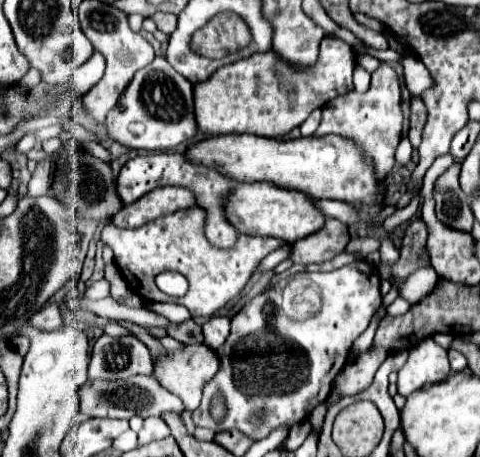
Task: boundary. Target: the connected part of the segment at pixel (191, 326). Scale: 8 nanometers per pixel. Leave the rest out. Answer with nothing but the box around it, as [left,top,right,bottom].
[167,320,203,344]

